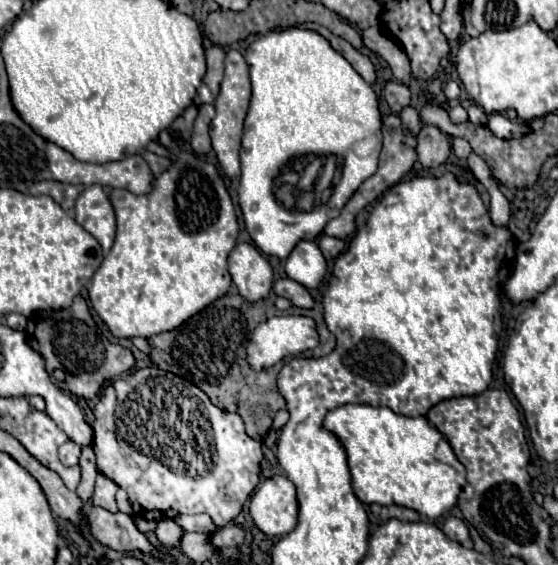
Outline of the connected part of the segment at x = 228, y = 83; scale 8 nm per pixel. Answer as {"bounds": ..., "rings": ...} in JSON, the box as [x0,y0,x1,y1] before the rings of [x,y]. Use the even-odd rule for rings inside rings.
{"bounds":[211,50,251,178],"rings":[[[229,50],[225,56],[225,76],[221,82],[219,96],[215,98],[215,118],[211,122],[211,142],[213,150],[217,154],[217,160],[225,174],[229,178],[237,178],[241,174],[239,170],[239,148],[241,148],[241,134],[243,134],[243,120],[249,108],[251,98],[251,82],[249,82],[249,70],[245,64],[245,58],[239,50]]]}

